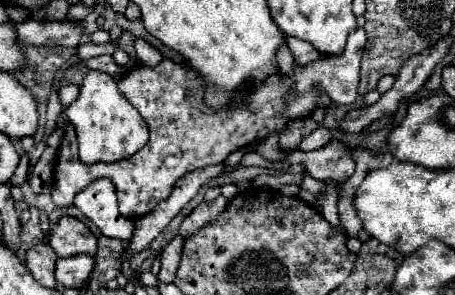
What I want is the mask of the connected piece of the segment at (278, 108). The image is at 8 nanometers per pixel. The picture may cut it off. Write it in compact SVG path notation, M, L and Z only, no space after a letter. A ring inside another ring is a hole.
M362 28L348 36L342 56L324 56L308 66L296 66L294 74L280 76L272 74L266 82L256 84L248 96L248 106L228 106L224 112L212 112L202 102L202 82L184 64L162 60L158 66L136 66L120 82L122 96L146 120L150 128L148 144L128 160L112 164L82 164L78 160L76 134L72 126L66 130L56 170L52 200L56 206L72 206L74 196L98 178L108 178L118 194L120 214L136 220L150 214L158 202L166 200L176 186L176 180L184 174L206 168L210 164L222 164L230 152L240 146L266 140L272 132L284 130L288 120L312 114L316 98L326 92L336 104L352 104L358 96L360 82L360 60L366 46L366 34ZM186 112L186 114L184 114ZM168 164L168 168L166 168Z

